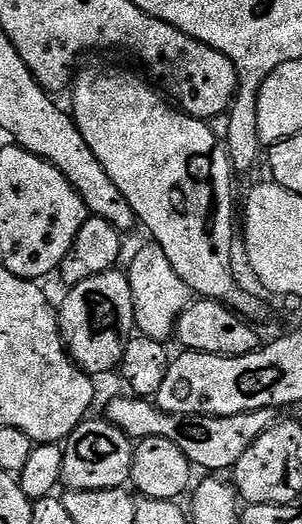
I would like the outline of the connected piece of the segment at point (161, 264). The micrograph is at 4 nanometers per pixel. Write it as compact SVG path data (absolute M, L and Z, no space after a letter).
M152 242L141 247L135 254L127 275L131 282L132 301L135 304L134 327L140 335L152 340L168 341L176 331L177 320L183 310L192 303L193 293L186 283L170 268L170 263L162 248Z

